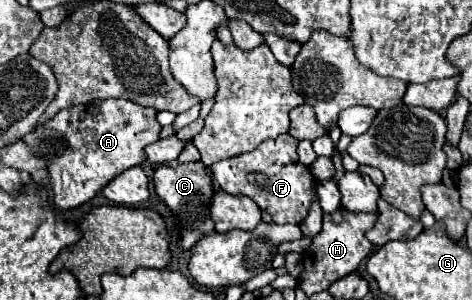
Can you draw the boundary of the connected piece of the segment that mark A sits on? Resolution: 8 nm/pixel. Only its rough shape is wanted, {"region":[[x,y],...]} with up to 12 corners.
{"region":[[60,110],[24,142],[50,160],[60,210],[146,160],[158,110]]}

